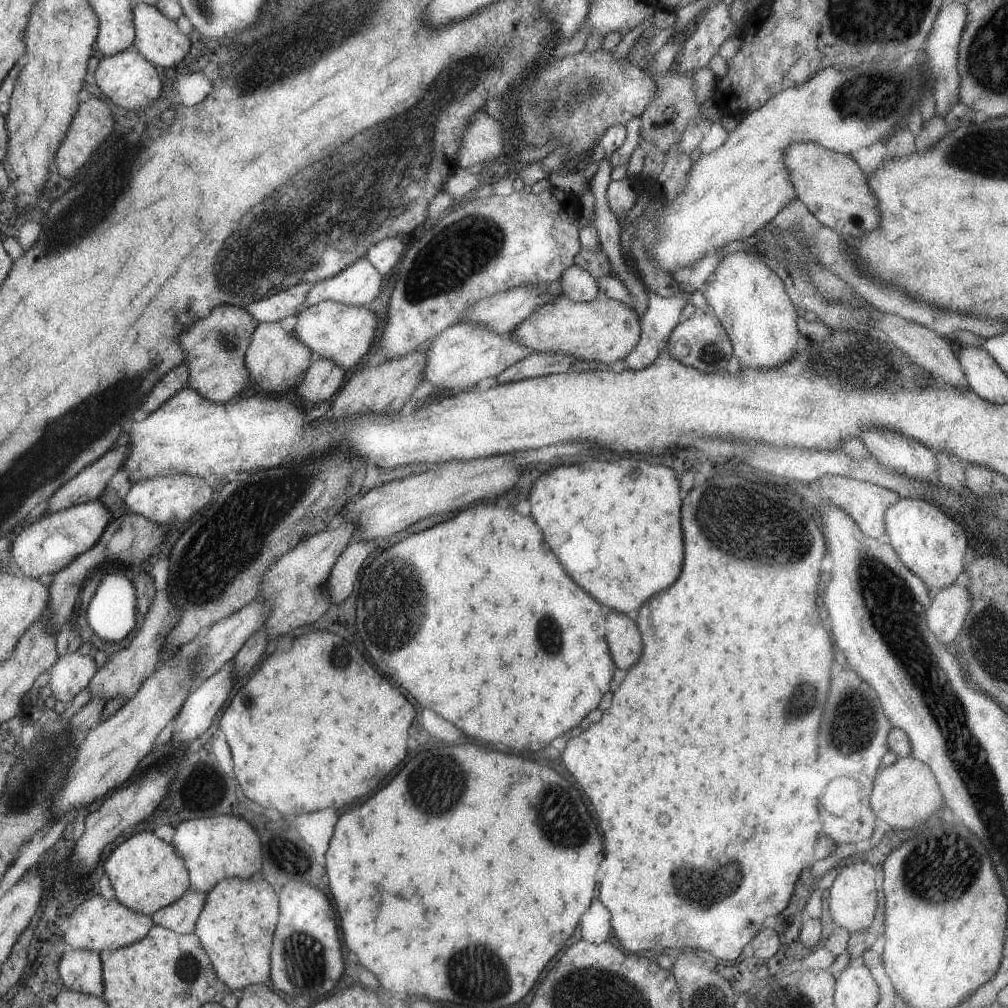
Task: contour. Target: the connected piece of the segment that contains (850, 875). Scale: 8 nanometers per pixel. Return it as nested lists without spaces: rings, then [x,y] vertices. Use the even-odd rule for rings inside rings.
[[[857,861],[849,866],[843,866],[841,872],[838,872],[836,880],[832,883],[829,890],[826,891],[829,906],[834,923],[841,928],[846,928],[848,932],[861,932],[872,927],[874,914],[878,908],[878,896],[876,895],[876,872],[870,863]]]

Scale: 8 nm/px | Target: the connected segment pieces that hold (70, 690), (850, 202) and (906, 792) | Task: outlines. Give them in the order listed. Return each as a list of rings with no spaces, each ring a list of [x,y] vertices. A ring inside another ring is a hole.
[[[77,651],[68,652],[60,657],[49,670],[51,678],[48,683],[59,705],[67,705],[79,692],[89,686],[97,670],[93,654],[82,656]]]
[[[814,141],[789,144],[783,150],[782,162],[793,182],[796,197],[828,228],[844,238],[858,238],[878,228],[879,202],[867,183],[867,174],[852,155],[824,148]]]
[[[911,754],[899,758],[891,766],[882,766],[877,772],[870,794],[870,808],[878,820],[884,821],[897,831],[918,828],[920,824],[924,824],[926,828],[931,822],[938,822],[939,811],[944,804],[942,789],[932,769]]]

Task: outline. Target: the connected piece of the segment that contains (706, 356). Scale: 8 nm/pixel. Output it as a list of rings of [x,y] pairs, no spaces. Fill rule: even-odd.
[[[698,311],[684,322],[679,322],[668,338],[669,353],[682,364],[702,372],[726,371],[733,355],[733,344],[726,329],[715,314]]]

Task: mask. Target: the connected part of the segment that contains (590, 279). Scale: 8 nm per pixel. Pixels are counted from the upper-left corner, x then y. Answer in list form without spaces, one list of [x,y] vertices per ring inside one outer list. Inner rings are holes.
[[[574,264],[569,266],[561,276],[562,294],[576,302],[588,302],[596,299],[597,280],[583,268]]]

